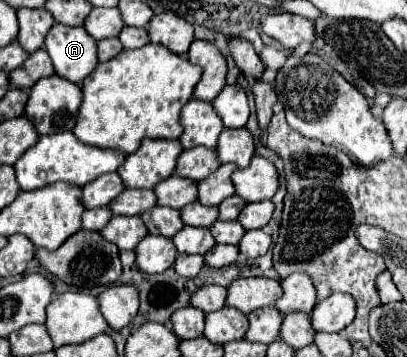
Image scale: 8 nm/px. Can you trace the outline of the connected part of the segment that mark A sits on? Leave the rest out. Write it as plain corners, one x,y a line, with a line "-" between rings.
55,23
45,37
45,49
55,73
73,83
81,83
99,65
97,41
83,27

